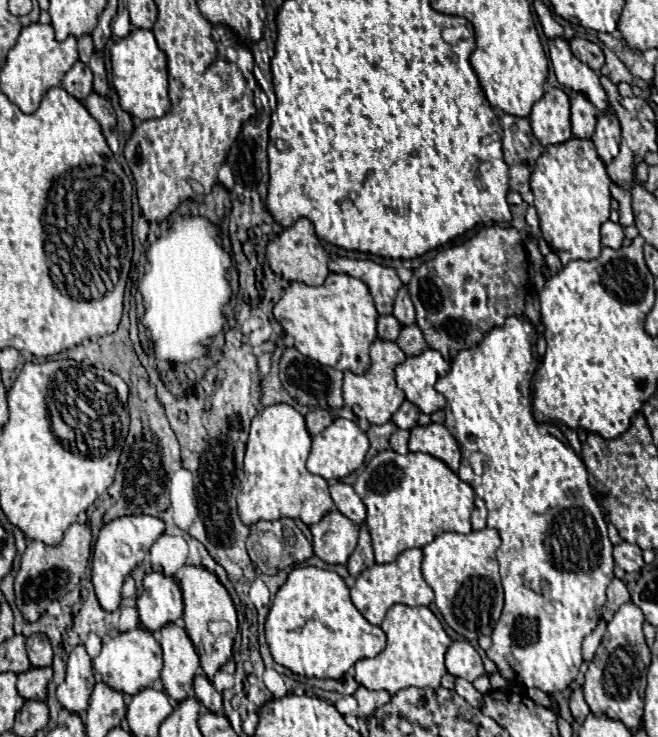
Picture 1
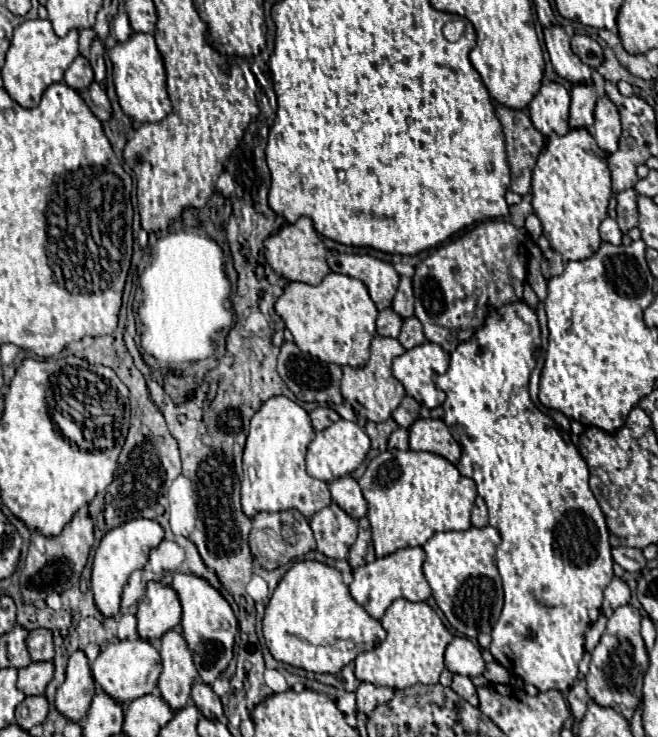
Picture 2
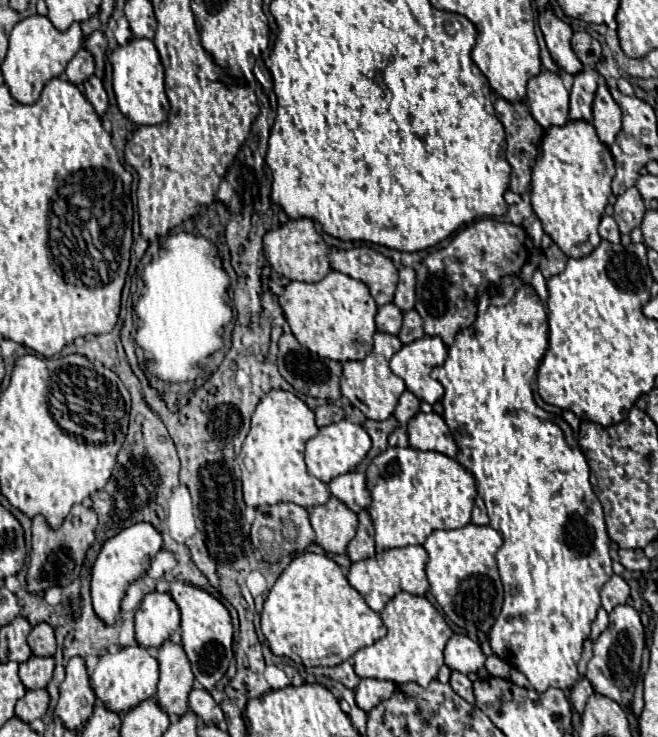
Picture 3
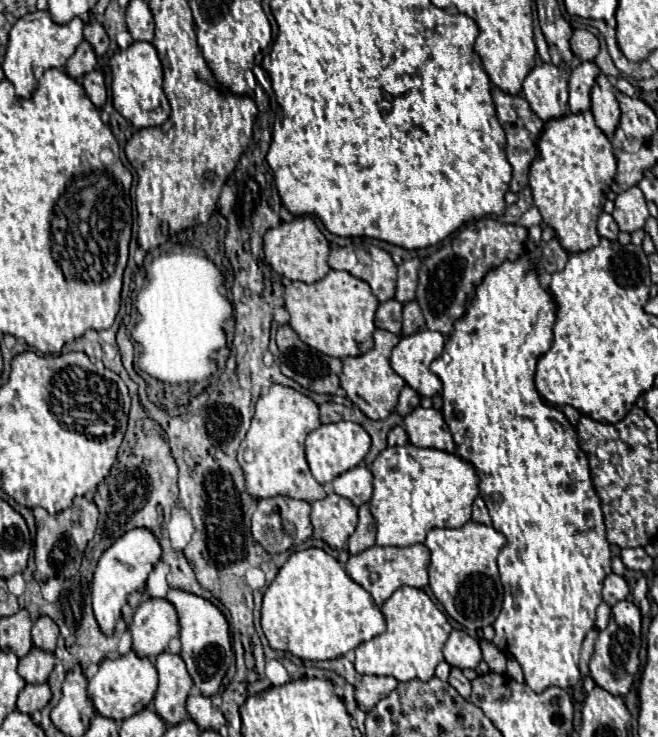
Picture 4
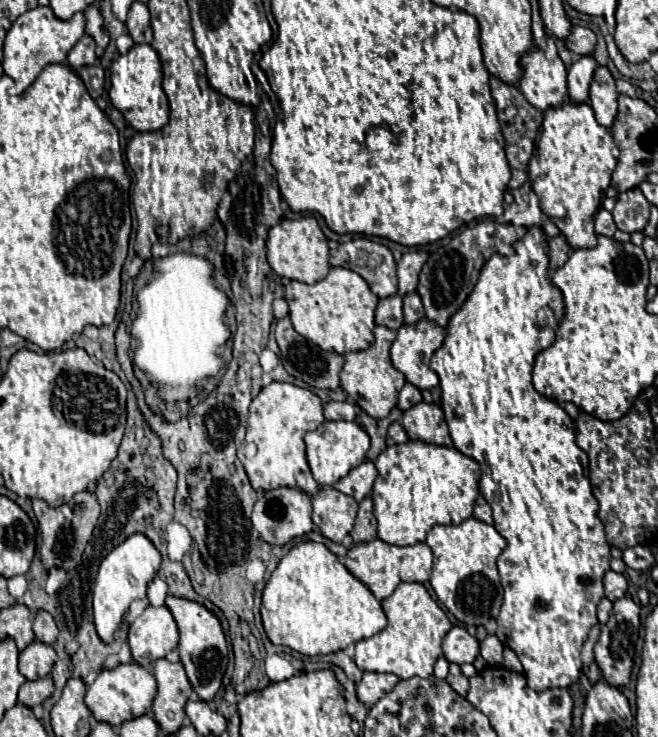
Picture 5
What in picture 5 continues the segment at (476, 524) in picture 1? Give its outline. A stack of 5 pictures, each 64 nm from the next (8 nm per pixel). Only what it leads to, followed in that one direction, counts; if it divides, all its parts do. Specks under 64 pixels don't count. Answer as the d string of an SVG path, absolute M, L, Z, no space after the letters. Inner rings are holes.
M480 496L478 500L476 500L476 508L474 508L474 518L478 518L478 520L482 520L482 522L486 522L486 524L492 524L492 510L490 510L490 506L488 506L488 502Z

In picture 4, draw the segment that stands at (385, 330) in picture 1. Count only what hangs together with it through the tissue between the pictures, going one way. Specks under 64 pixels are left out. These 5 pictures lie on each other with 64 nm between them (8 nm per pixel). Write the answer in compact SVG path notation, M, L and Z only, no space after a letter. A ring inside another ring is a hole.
M386 300L378 306L376 310L376 326L384 328L392 334L400 334L402 330L402 304L398 304L398 300Z

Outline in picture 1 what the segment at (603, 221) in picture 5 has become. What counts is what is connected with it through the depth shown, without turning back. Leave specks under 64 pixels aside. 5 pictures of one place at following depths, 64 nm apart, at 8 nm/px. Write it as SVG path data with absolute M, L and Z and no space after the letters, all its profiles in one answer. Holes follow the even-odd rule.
M608 220L608 222L602 224L600 234L602 234L602 246L610 246L614 250L618 250L622 246L624 232L622 232L622 226L620 224L614 224L612 220Z

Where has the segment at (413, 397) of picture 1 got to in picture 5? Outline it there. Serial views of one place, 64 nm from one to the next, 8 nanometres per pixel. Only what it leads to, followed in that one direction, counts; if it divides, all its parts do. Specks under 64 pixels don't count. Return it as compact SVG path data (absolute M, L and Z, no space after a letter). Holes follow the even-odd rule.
M424 318L414 324L402 324L390 348L392 364L416 388L432 390L438 386L438 376L434 370L430 370L430 360L442 342L444 330L432 320Z

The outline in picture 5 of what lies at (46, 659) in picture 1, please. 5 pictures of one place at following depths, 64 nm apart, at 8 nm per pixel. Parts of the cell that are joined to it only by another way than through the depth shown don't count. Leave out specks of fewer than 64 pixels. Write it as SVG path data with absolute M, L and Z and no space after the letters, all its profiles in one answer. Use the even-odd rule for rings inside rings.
M38 610L36 618L34 618L34 634L36 640L44 642L44 644L54 644L56 636L58 636L58 628L54 618L46 612L46 610Z

